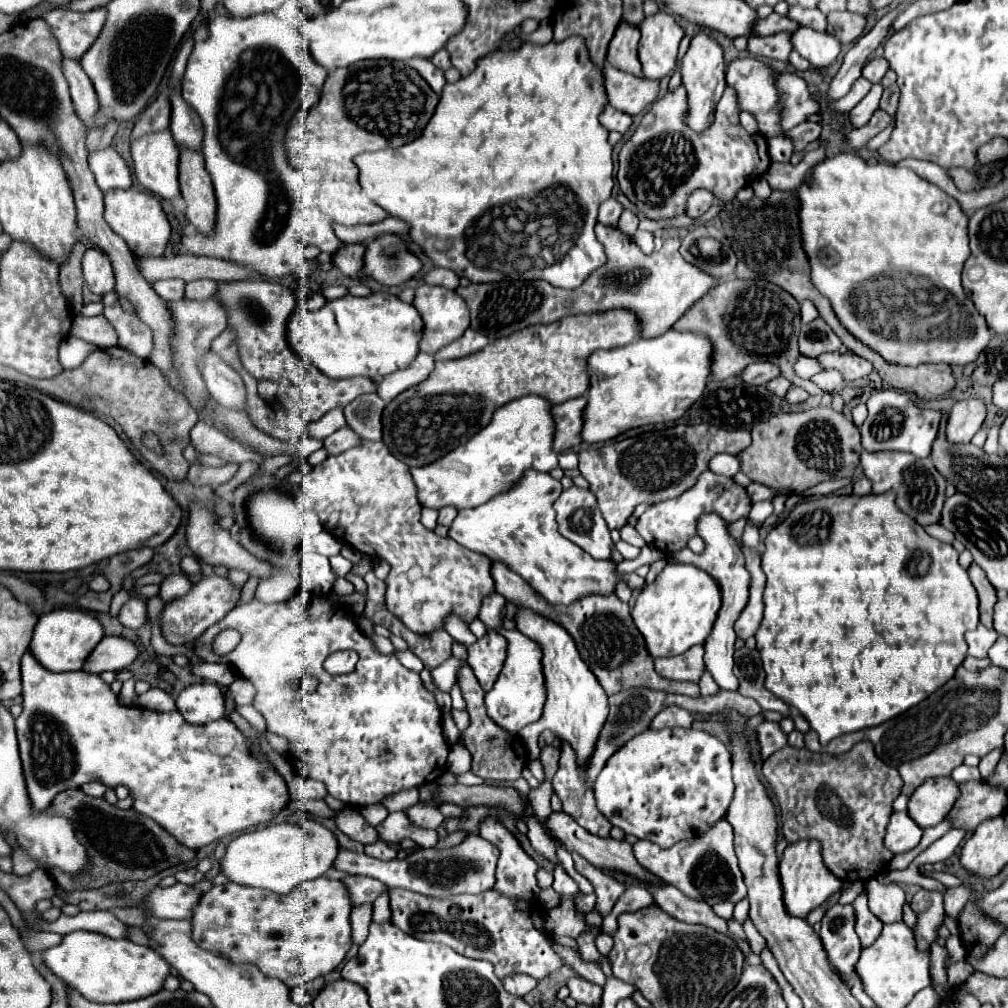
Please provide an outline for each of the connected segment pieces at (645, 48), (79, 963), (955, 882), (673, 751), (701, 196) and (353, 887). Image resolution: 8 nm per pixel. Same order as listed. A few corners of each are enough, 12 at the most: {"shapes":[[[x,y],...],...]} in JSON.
{"shapes":[[[673,15],[645,17],[639,61],[649,79],[675,67],[685,35]],[[65,935],[43,963],[93,1003],[161,991],[169,963],[129,939]],[[931,872],[928,876],[948,888],[959,887],[965,880],[945,872]],[[695,727],[649,729],[593,789],[659,847],[707,833],[735,793],[731,753]],[[697,189],[687,199],[687,215],[699,217],[713,203],[711,191]],[[347,877],[353,905],[373,903],[385,883],[373,877]]]}

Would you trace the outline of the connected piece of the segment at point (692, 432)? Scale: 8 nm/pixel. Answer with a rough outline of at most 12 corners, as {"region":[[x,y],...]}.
{"region":[[675,425],[579,451],[603,519],[685,493],[747,429]]}

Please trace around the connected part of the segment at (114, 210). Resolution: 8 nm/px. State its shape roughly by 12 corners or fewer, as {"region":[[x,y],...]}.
{"region":[[139,189],[105,193],[105,221],[135,255],[165,253],[169,221]]}

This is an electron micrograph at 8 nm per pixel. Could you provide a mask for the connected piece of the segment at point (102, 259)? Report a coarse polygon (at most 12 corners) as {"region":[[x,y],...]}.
{"region":[[95,247],[83,255],[83,277],[91,293],[115,287],[107,255]]}

